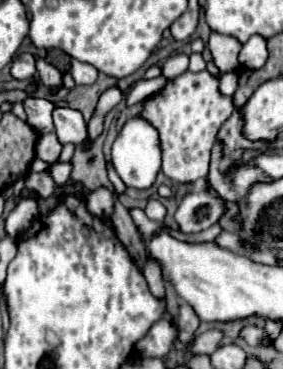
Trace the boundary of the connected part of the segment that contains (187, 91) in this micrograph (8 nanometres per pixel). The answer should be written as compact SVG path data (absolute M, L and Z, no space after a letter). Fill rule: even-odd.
M185 71L183 75L167 81L159 93L143 103L141 113L141 117L147 117L147 121L159 129L159 137L163 141L163 173L175 183L195 183L197 179L203 179L209 169L211 147L217 131L233 111L233 97L219 93L219 77L209 71Z

